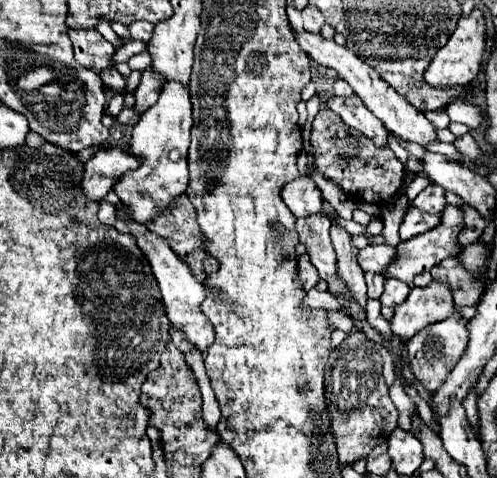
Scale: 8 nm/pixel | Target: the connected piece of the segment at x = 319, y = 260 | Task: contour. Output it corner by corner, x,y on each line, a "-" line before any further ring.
311,214
295,222
299,242
305,246
305,252
311,258
311,264
319,270
319,276
329,284
331,292
343,292
345,284
337,278
335,250
331,246
329,228
331,220
325,214

